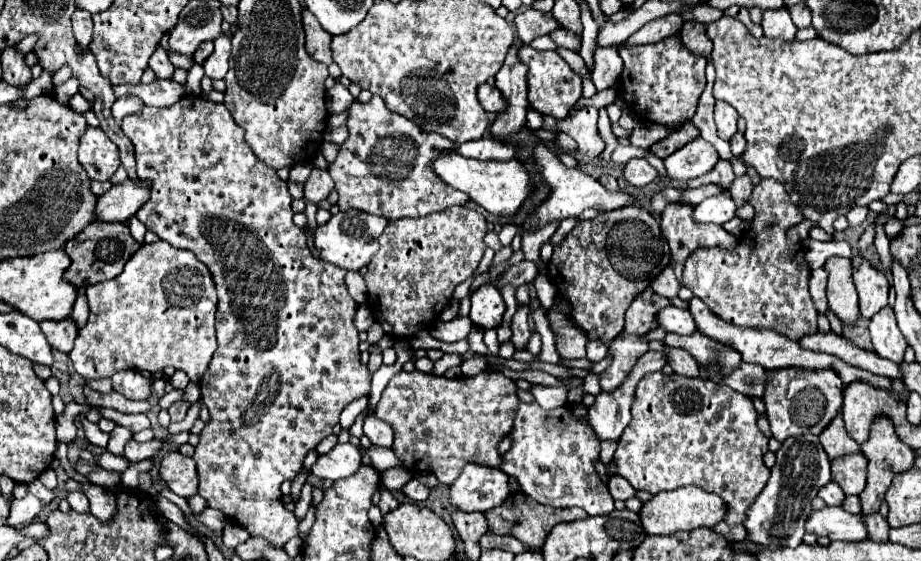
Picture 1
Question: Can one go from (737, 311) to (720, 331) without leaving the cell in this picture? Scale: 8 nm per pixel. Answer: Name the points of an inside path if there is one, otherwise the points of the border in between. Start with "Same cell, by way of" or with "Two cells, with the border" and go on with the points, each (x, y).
Two cells, with the border (694, 296), (704, 301), (705, 305), (717, 317), (720, 317), (728, 324), (742, 328), (775, 331), (775, 333), (784, 335), (797, 342)

